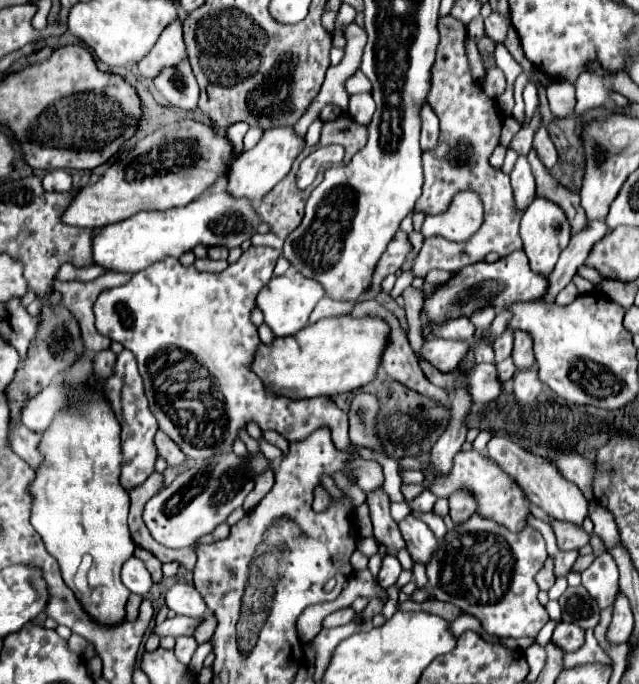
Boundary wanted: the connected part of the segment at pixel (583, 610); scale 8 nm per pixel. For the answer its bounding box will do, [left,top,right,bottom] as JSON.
[559,586,599,628]

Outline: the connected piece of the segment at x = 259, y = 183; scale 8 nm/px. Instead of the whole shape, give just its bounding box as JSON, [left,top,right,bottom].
[227,126,305,200]

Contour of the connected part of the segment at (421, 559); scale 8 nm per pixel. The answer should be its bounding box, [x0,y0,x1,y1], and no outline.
[399,516,437,564]

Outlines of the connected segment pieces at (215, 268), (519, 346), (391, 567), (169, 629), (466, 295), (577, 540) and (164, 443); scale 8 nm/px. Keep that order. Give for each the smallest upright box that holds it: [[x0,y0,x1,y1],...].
[[195,258,229,272],[511,332,535,370],[379,554,401,588],[153,616,199,638],[421,250,549,336],[551,520,591,550],[155,430,185,466]]

